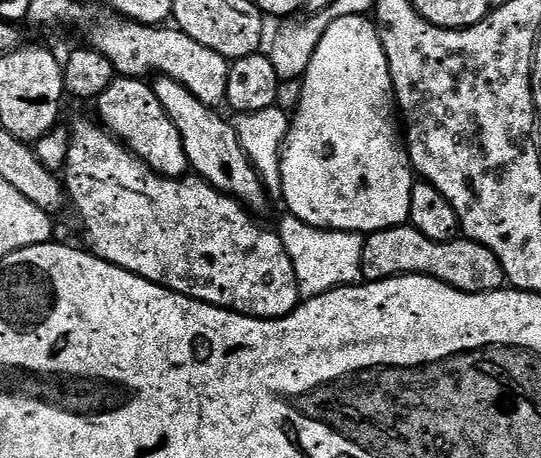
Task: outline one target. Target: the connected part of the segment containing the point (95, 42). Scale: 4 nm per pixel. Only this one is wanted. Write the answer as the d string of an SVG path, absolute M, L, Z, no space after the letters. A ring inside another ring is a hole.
M115 19L109 25L100 25L88 33L91 48L97 49L116 68L122 77L147 78L151 75L163 75L182 83L202 103L220 107L226 101L226 83L230 62L227 57L194 43L190 35L180 32L175 27L158 25L140 25L136 21Z

